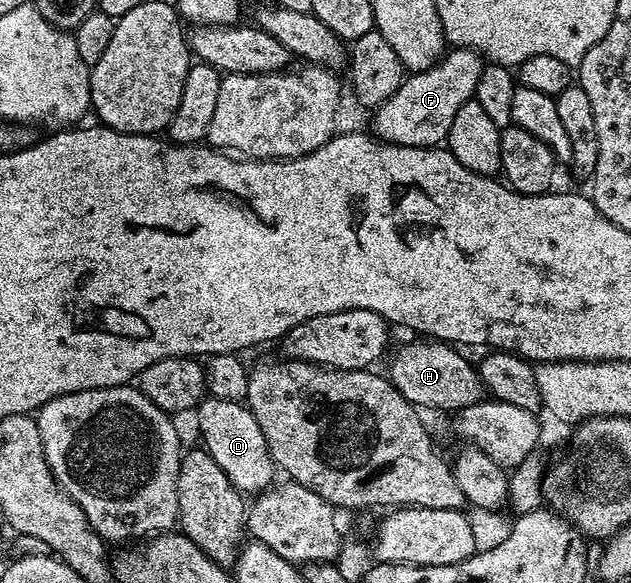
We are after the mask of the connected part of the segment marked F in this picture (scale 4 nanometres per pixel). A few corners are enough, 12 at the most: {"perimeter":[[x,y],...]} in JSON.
{"perimeter":[[449,50],[371,112],[371,134],[441,146],[485,66]]}

